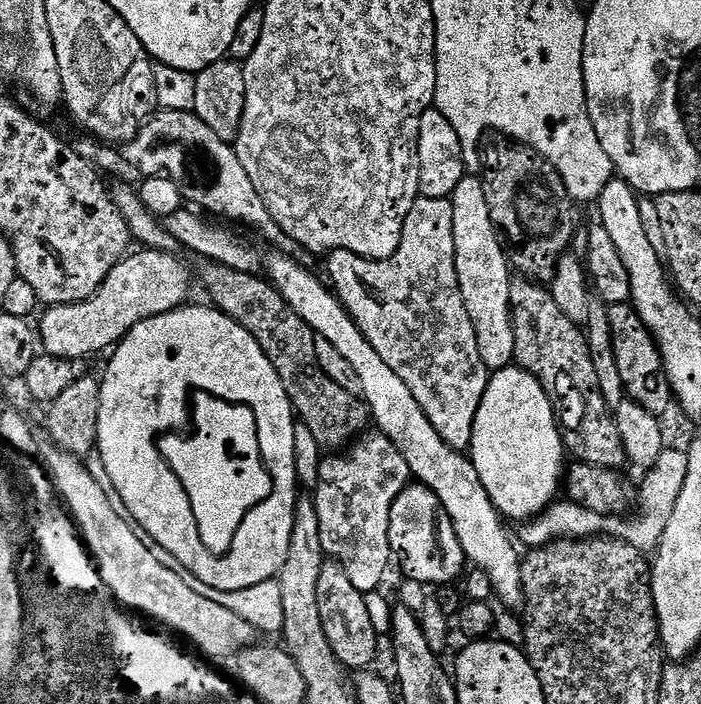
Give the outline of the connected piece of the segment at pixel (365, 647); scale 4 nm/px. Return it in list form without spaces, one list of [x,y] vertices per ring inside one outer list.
[[[329,563],[322,570],[318,580],[318,608],[324,626],[324,633],[334,650],[336,657],[345,669],[368,670],[376,660],[376,651],[380,640],[376,637],[376,624],[372,621],[372,612],[368,609],[369,597],[350,582],[347,571],[339,563]]]

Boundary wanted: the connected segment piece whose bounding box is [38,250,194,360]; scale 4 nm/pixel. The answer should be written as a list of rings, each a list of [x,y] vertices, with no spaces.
[[[140,250],[137,256],[131,256],[112,267],[91,300],[58,304],[47,309],[44,321],[38,324],[38,336],[47,355],[63,360],[84,360],[106,348],[115,349],[128,332],[142,322],[174,312],[189,303],[194,272],[179,260],[179,255]]]

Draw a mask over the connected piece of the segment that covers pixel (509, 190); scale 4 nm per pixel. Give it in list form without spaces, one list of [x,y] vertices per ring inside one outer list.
[[[497,135],[495,139],[484,152],[492,220],[510,245],[510,260],[515,271],[532,282],[551,282],[556,277],[556,264],[573,247],[578,232],[578,205],[566,190],[562,174],[530,145],[507,136]]]

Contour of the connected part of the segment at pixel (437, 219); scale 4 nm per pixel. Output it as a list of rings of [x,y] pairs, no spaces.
[[[417,199],[410,217],[410,231],[405,235],[400,248],[388,260],[367,260],[365,256],[353,252],[335,253],[334,260],[337,260],[337,274],[350,287],[356,288],[361,284],[376,295],[343,297],[342,303],[353,320],[360,325],[360,333],[368,339],[370,346],[374,346],[382,362],[386,362],[386,366],[390,366],[390,370],[394,370],[394,374],[406,382],[410,394],[414,394],[440,436],[452,448],[471,449],[474,422],[478,406],[482,406],[482,398],[486,394],[490,369],[486,362],[482,362],[482,354],[478,350],[478,334],[474,330],[474,322],[470,322],[470,314],[466,310],[458,282],[454,206],[451,199]]]

